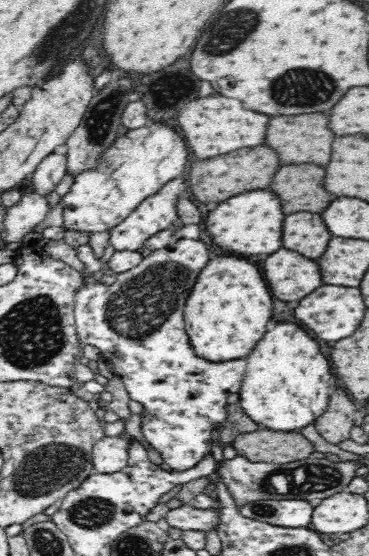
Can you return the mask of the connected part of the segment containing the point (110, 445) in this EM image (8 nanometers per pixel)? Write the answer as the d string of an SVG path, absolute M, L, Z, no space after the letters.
M127 433L119 436L104 436L93 445L92 463L96 473L117 473L128 464L128 450L132 438Z

